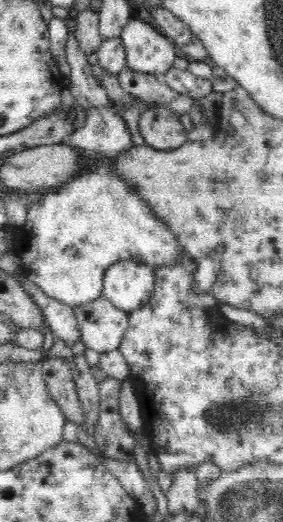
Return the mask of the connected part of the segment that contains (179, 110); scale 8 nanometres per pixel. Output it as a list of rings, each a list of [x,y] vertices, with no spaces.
[[[124,65],[124,69],[118,73],[118,80],[120,87],[138,100],[146,102],[150,107],[162,106],[171,109],[177,116],[189,113],[190,108],[196,103],[187,95],[172,89],[166,83],[165,76],[160,73],[146,75],[132,71]]]

